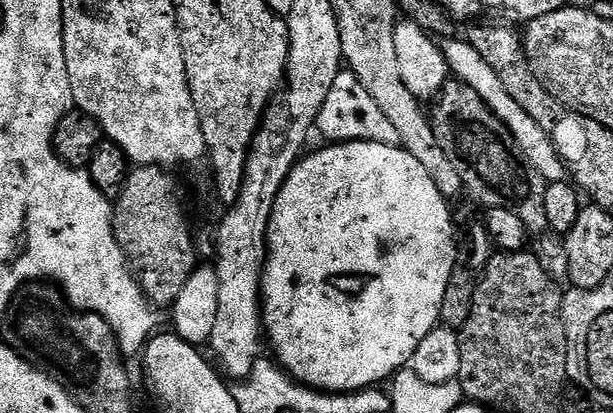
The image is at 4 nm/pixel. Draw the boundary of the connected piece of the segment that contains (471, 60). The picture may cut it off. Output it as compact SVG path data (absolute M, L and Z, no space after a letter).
M463 37L446 40L441 48L447 62L448 72L458 82L472 87L477 93L477 97L481 97L481 101L485 101L485 105L489 105L491 112L505 124L509 133L513 133L521 153L525 153L529 165L533 165L533 169L537 169L537 173L541 173L544 183L568 182L567 164L556 153L549 132L541 129L541 125L537 125L537 121L533 121L533 117L529 117L529 113L525 113L525 109L521 109L521 105L517 105L517 101L513 101L513 97L509 97L505 85L501 85L501 77L497 77L493 65L489 65L489 61L485 61L481 57L481 53L477 53L477 49L473 49L473 45Z

